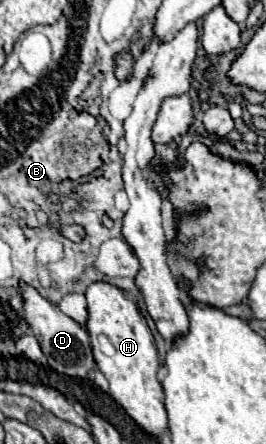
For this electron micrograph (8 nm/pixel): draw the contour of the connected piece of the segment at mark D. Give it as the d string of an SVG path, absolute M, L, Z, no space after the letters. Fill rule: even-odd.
M20 282L18 288L20 288L20 294L22 294L22 302L24 302L26 322L32 330L32 334L38 338L42 352L48 360L48 366L52 370L60 372L60 374L68 374L68 376L74 376L74 378L86 378L86 372L96 368L86 328L82 324L78 324L76 320L72 320L70 316L66 316L56 304L48 302L34 286Z

